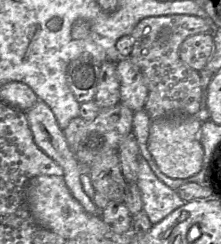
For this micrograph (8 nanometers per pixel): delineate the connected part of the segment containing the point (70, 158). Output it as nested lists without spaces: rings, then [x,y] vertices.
[[[38,100],[32,108],[24,112],[26,112],[35,144],[61,166],[63,178],[72,196],[88,213],[101,216],[102,210],[97,208],[83,190],[80,181],[83,169],[50,107],[42,100]]]

